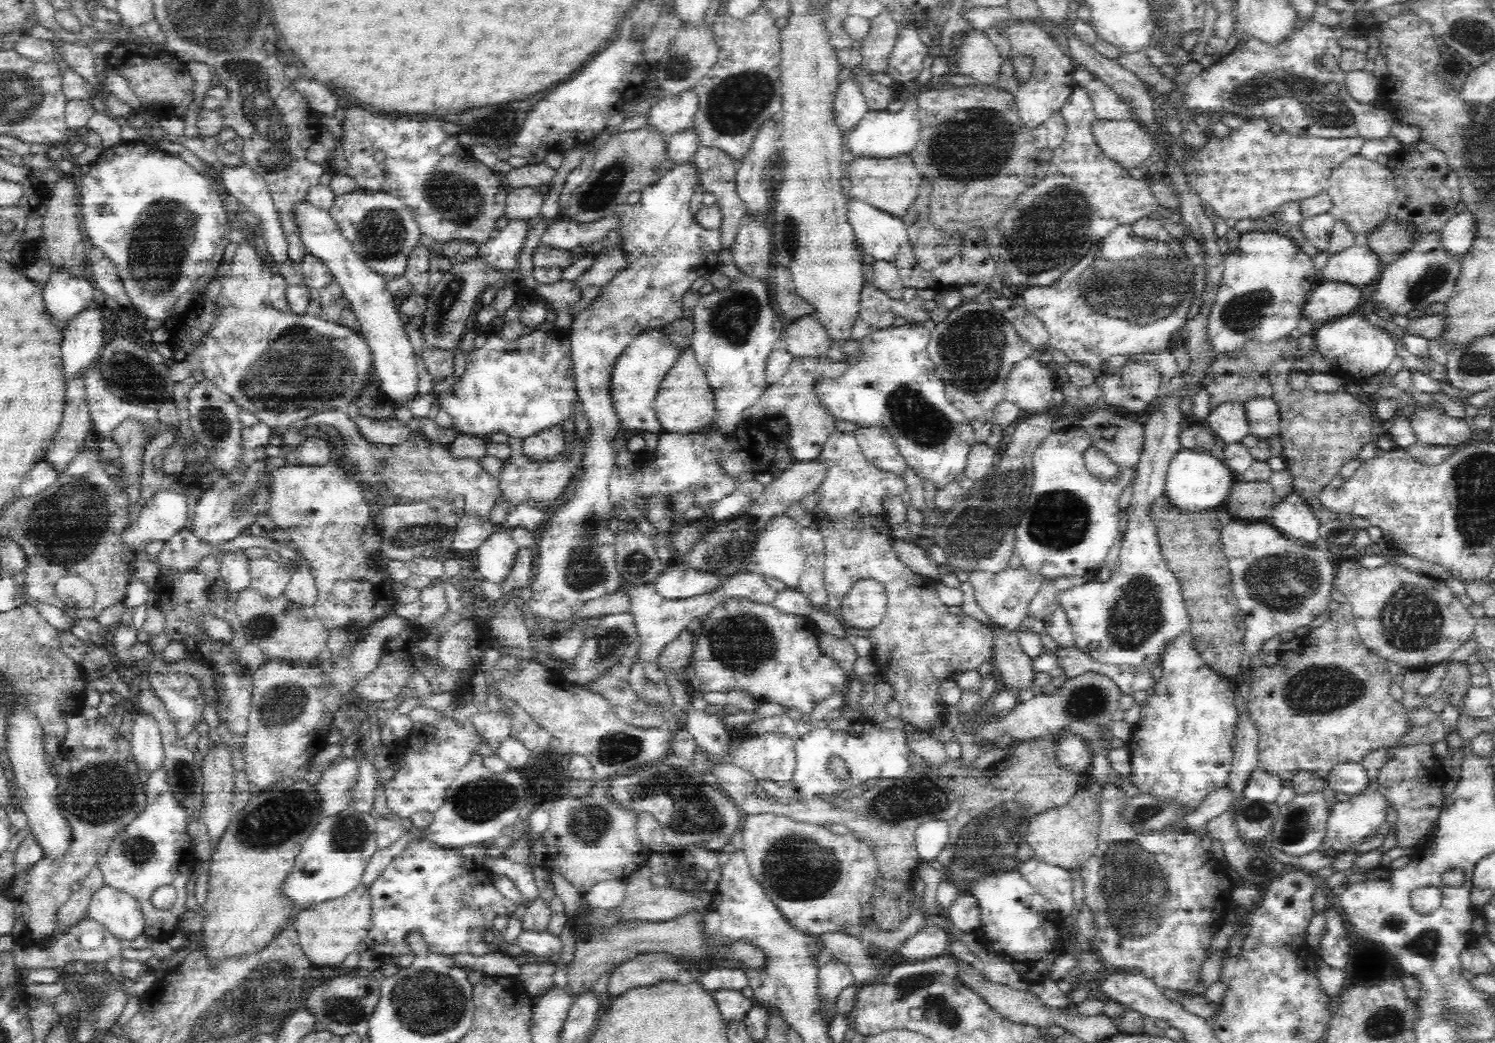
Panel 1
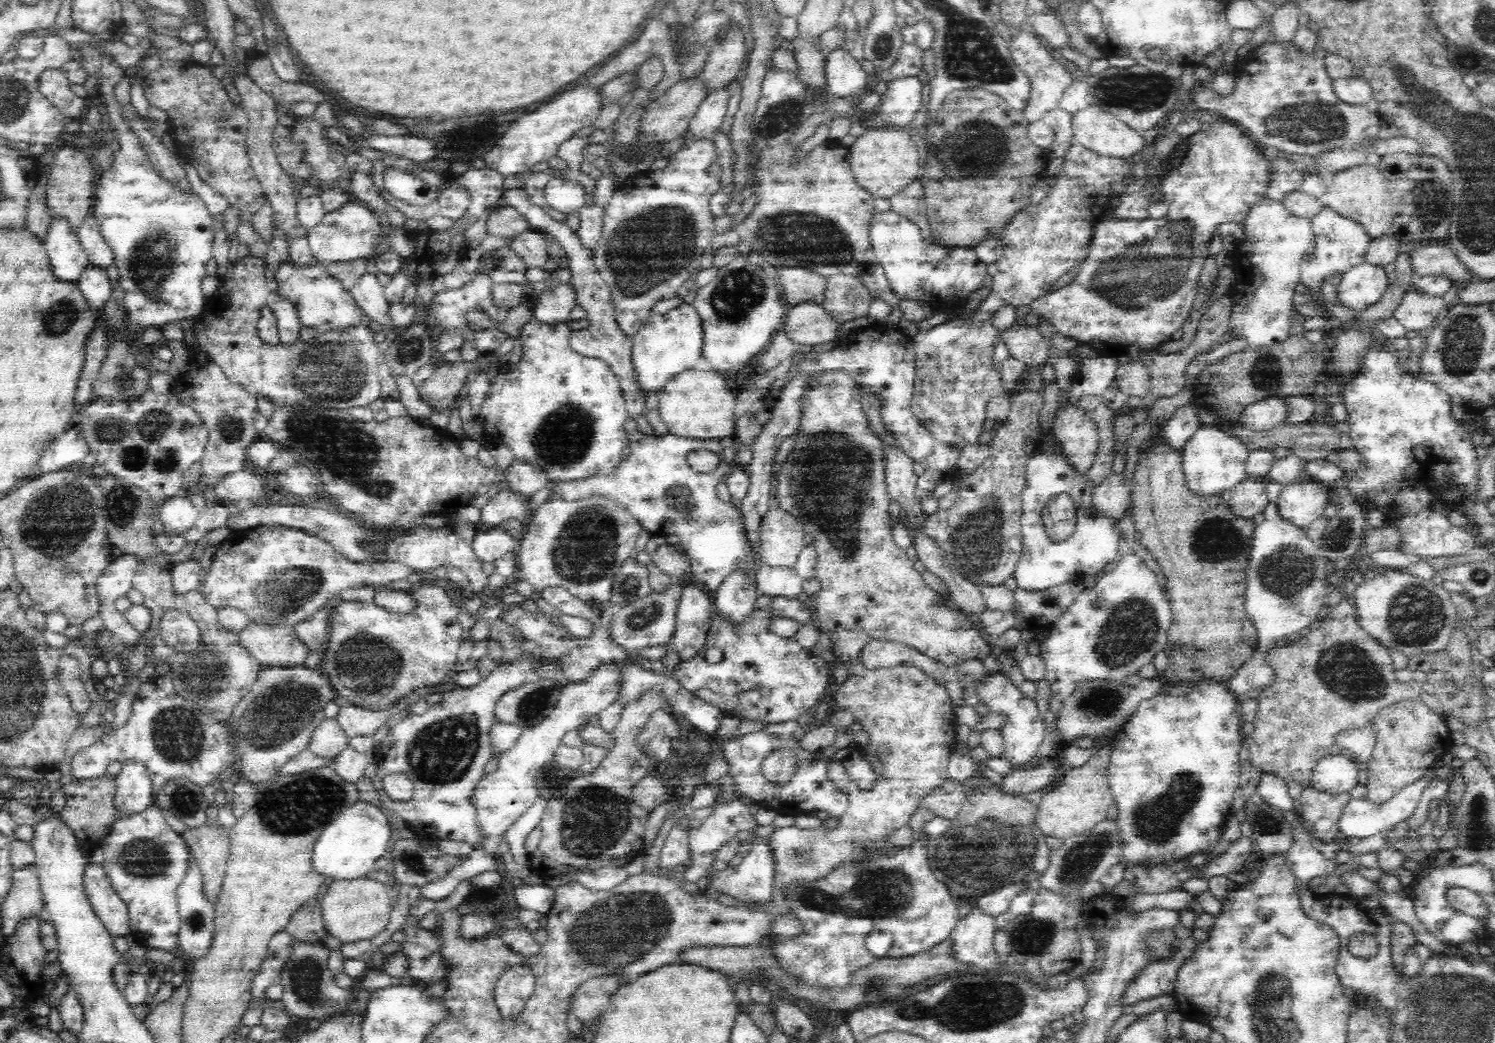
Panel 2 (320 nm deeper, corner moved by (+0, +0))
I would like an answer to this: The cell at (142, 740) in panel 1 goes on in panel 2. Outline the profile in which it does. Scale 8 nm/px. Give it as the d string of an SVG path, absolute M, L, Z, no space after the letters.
M128 760L122 764L120 774L115 777L115 784L116 810L128 816L143 811L155 800L150 772L146 764L138 760Z

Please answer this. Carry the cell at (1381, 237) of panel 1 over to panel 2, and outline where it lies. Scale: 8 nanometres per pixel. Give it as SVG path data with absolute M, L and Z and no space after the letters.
M1447 242L1444 243L1425 243L1423 246L1409 251L1407 253L1409 264L1411 264L1414 279L1422 278L1429 274L1445 274L1452 281L1453 285L1459 288L1466 288L1468 284L1475 280L1467 268L1458 260L1458 256L1449 247Z

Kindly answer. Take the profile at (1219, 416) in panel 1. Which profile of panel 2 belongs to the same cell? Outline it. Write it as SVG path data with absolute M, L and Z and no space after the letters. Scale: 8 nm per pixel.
M1270 397L1245 406L1238 420L1250 431L1264 431L1284 425L1285 416L1283 399Z

